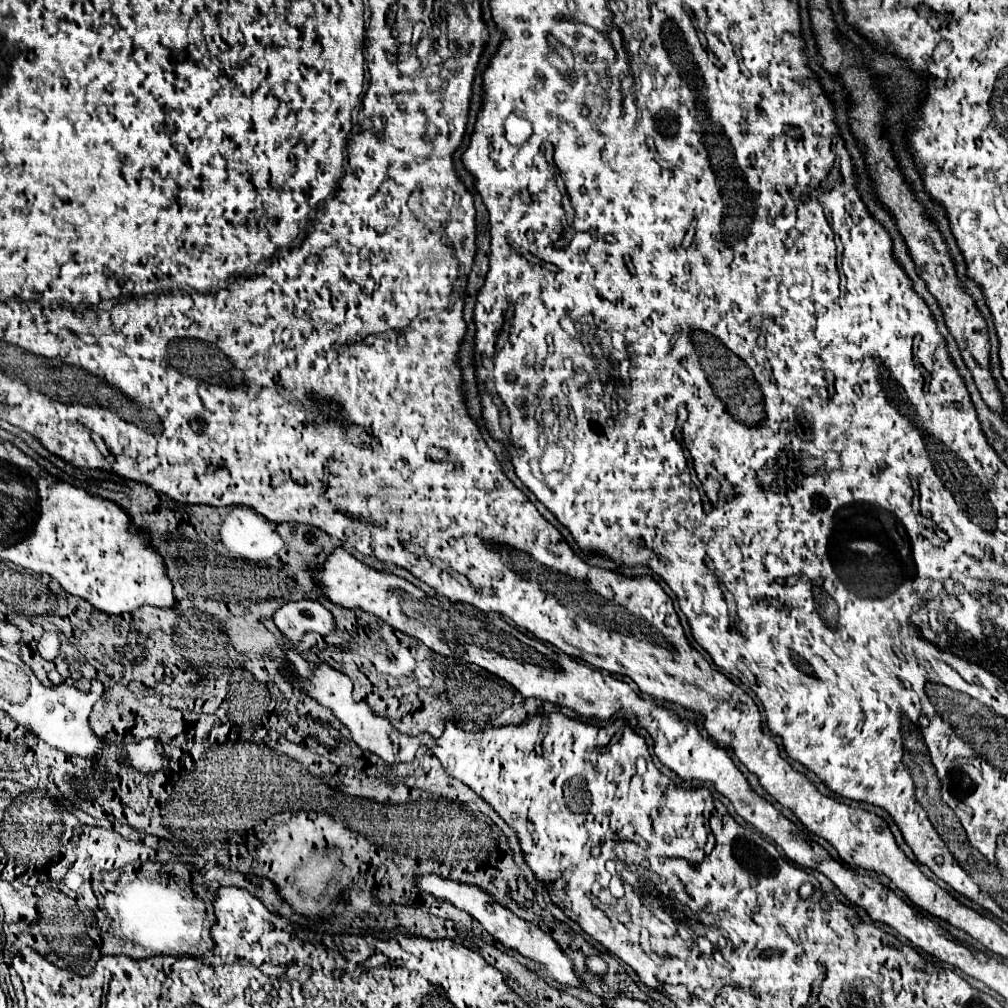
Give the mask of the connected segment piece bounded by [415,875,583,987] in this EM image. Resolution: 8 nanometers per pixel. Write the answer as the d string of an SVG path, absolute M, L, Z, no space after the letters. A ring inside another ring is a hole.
M415 875L415 885L421 891L429 891L429 895L437 895L437 899L449 899L449 903L453 903L455 907L461 907L461 911L473 915L473 919L477 919L487 929L487 933L493 935L493 939L497 939L507 949L515 949L523 957L545 967L553 975L553 979L557 979L561 985L583 987L583 979L575 973L575 965L567 957L567 953L561 949L561 945L549 933L541 931L535 923L517 917L507 907L497 903L495 897L489 895L483 887L473 887L467 883L453 883L451 879L441 879L441 875Z

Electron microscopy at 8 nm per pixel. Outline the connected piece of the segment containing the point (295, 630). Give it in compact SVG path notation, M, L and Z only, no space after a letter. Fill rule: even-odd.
M303 601L297 607L295 603L283 605L275 613L273 621L289 642L294 644L300 641L303 633L307 631L329 635L335 630L333 615L319 601Z

